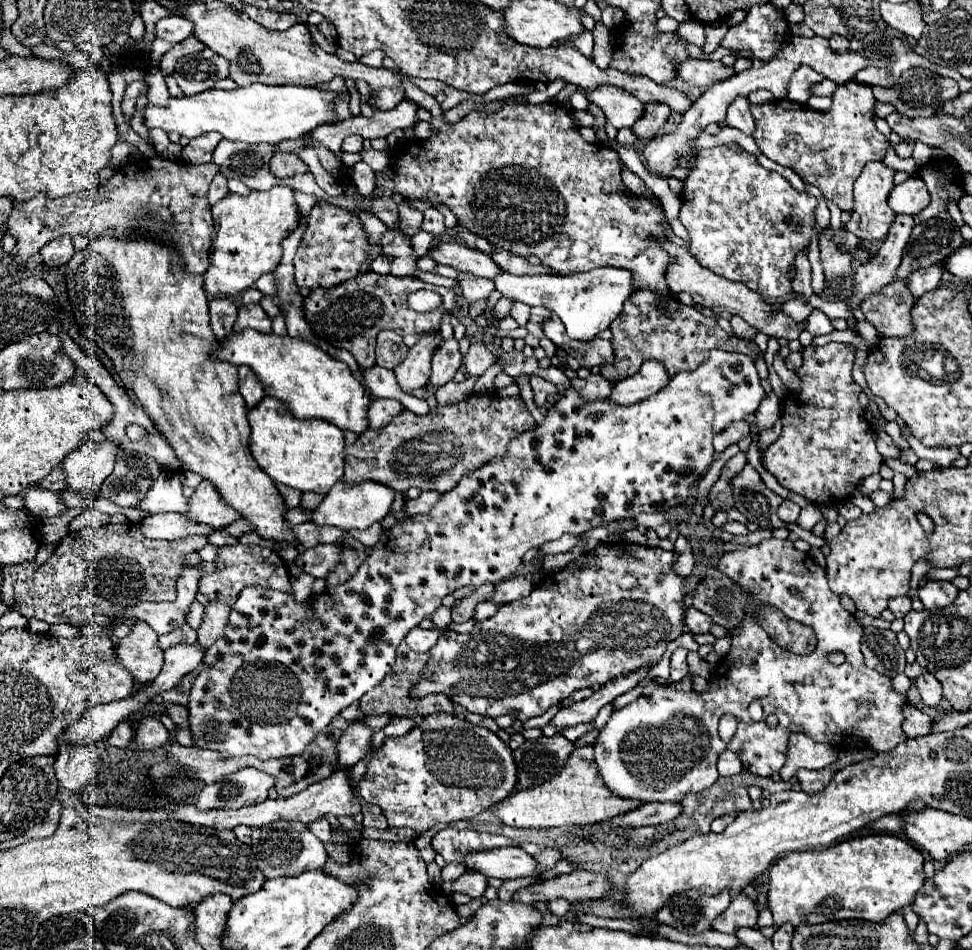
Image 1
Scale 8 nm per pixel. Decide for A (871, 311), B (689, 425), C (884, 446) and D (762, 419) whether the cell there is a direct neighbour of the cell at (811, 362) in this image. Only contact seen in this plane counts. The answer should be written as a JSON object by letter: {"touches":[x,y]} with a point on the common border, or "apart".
{"A":"apart","B":"apart","C":{"touches":[877,448]},"D":{"touches":[781,411]}}

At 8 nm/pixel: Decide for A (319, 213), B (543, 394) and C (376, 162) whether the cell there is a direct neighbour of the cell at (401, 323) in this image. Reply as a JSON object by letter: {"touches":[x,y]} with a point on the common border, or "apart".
{"A":{"touches":[335,283]},"B":"apart","C":"apart"}

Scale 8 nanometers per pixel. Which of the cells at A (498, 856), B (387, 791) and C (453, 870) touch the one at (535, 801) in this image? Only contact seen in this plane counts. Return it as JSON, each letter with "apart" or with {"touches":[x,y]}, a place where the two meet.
{"A":"apart","B":{"touches":[503,798]},"C":"apart"}

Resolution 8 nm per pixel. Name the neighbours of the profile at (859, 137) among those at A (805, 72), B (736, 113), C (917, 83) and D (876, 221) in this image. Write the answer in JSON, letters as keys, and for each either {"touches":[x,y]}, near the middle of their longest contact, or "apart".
{"A":{"touches":[795,102]},"B":{"touches":[754,119]},"C":{"touches":[873,94]},"D":{"touches":[858,177]}}

